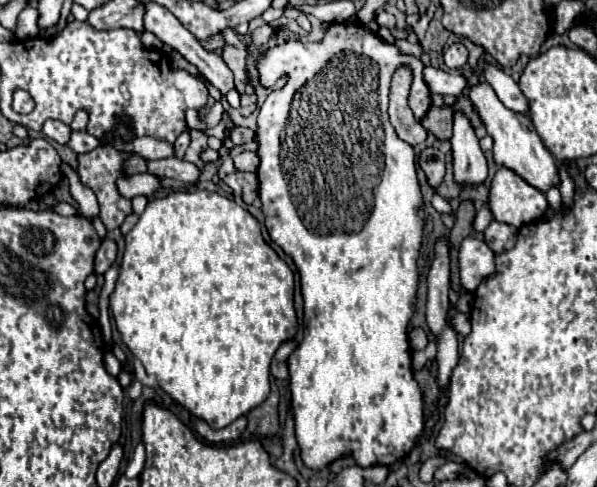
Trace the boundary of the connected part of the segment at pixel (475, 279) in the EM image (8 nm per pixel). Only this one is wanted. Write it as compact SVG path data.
M464 238L458 250L458 258L460 282L468 292L474 292L482 280L494 274L494 252L480 238Z

